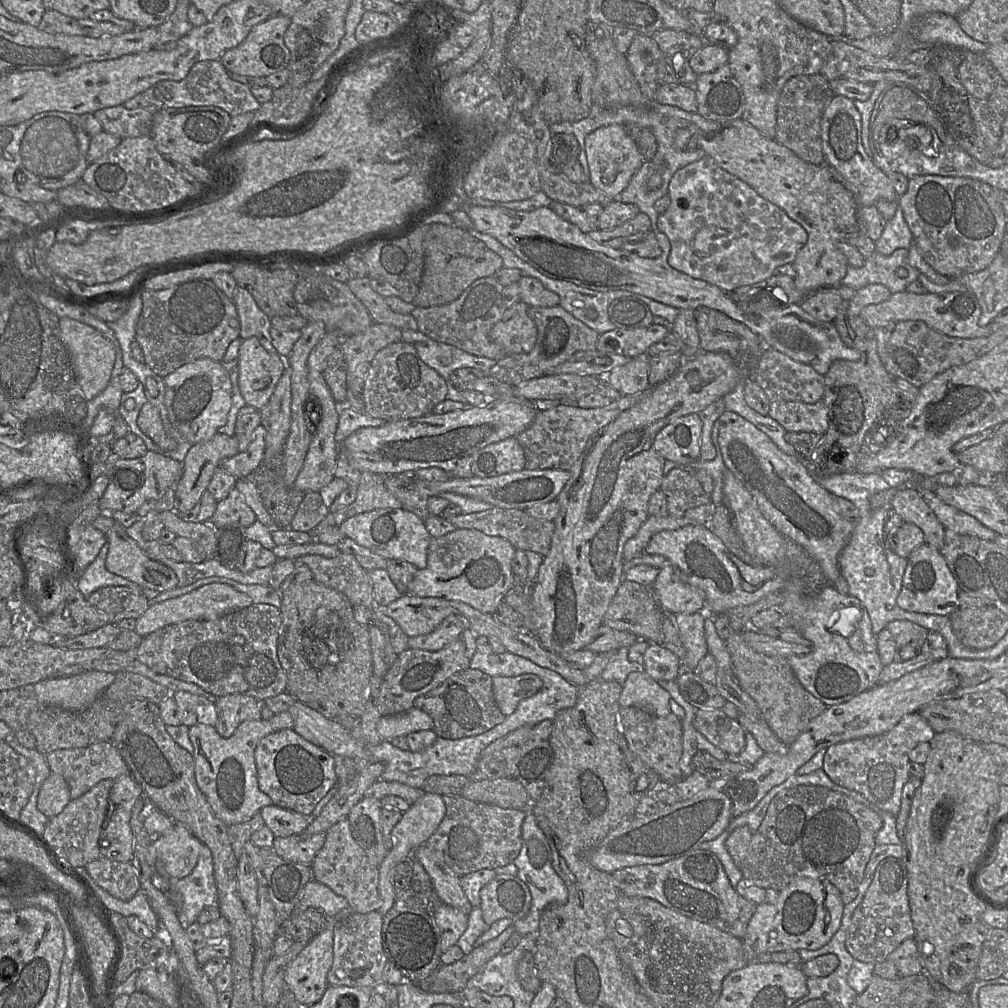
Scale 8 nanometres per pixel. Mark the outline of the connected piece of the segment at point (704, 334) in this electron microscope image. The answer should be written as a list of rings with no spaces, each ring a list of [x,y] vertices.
[[[707,307],[693,310],[700,339],[700,352],[720,352],[729,355],[741,368],[741,381],[754,378],[755,368],[764,348],[761,338],[744,324],[724,313]]]

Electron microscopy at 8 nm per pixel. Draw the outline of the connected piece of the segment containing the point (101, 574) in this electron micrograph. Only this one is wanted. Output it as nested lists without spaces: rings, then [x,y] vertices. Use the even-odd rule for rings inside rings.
[[[107,541],[95,560],[86,568],[83,574],[75,580],[78,590],[85,598],[89,597],[94,591],[107,586],[127,586],[132,590],[142,590],[143,588],[136,583],[121,576],[109,572],[106,568],[106,558],[109,551]]]

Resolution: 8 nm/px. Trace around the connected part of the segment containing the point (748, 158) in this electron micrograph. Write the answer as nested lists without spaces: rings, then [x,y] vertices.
[[[742,118],[723,123],[717,130],[699,133],[698,148],[711,157],[721,168],[751,186],[760,196],[781,208],[792,220],[800,224],[807,233],[807,241],[793,261],[794,283],[804,295],[824,287],[837,287],[844,278],[848,263],[837,248],[838,242],[860,235],[856,218],[858,210],[850,191],[850,185],[828,164],[814,165],[799,158],[794,152],[774,139],[762,135]]]

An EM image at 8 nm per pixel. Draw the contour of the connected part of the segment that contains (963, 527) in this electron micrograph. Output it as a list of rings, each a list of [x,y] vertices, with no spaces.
[[[913,474],[906,486],[916,489],[918,494],[935,513],[945,530],[951,530],[960,535],[974,536],[986,541],[993,541],[995,539],[997,534],[984,527],[972,516],[945,504],[935,495],[934,491],[918,488],[914,484],[914,481],[916,481],[918,477],[926,476],[917,476]]]

